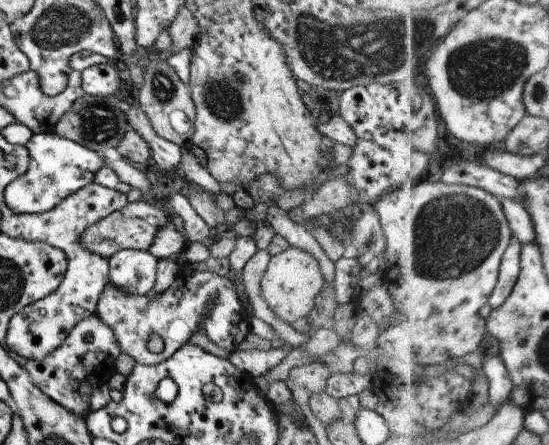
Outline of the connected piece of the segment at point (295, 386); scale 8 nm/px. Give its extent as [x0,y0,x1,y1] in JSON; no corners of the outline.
[286,361,331,401]

